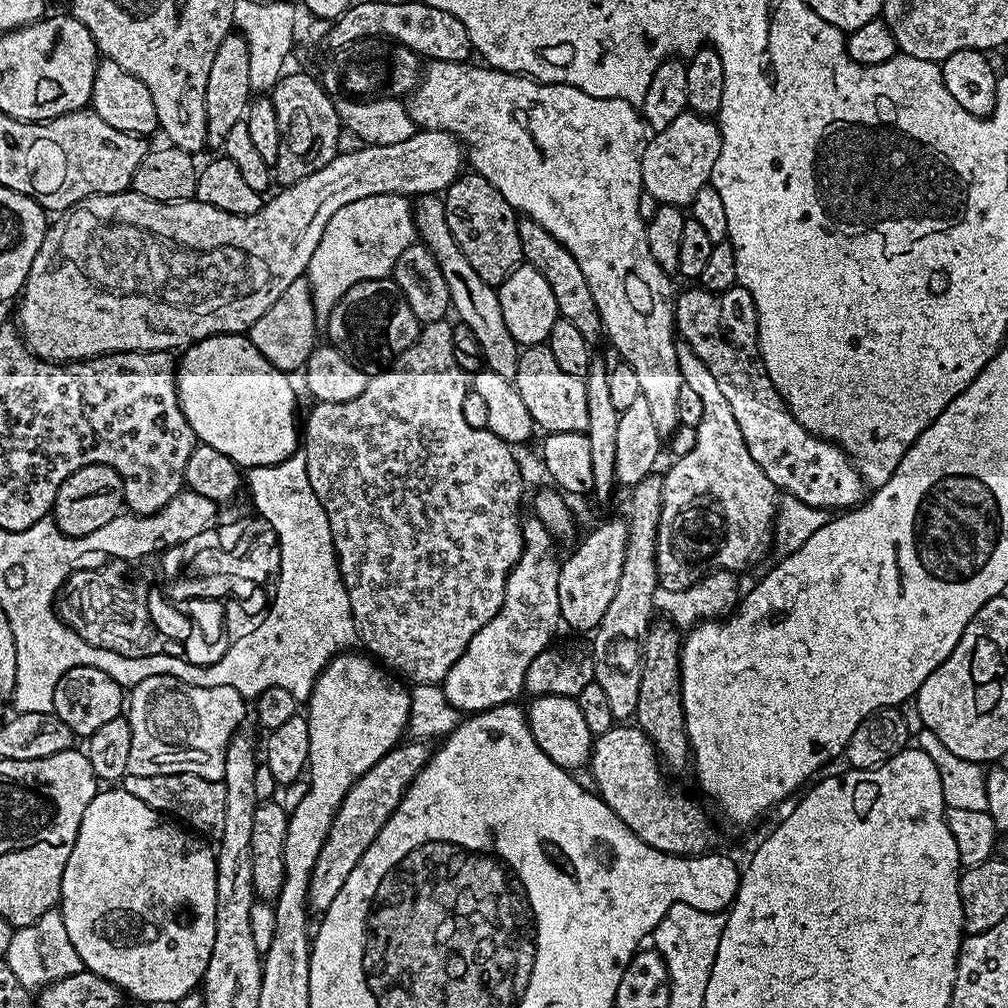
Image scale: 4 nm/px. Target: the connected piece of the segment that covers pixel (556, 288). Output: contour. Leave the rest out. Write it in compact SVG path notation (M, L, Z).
M527 218L518 219L518 242L522 242L522 254L527 263L534 266L550 282L550 291L554 293L554 302L559 319L571 322L576 329L586 338L589 346L596 346L605 335L604 323L598 314L598 306L594 306L594 294L590 294L590 286L578 262L574 262L574 254L550 234L550 230L538 226L538 222Z

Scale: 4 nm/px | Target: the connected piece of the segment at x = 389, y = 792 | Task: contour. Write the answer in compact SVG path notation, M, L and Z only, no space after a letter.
M415 738L401 742L391 748L385 756L378 758L378 762L374 762L374 766L366 770L366 774L362 774L352 783L346 798L342 798L338 806L326 842L318 854L318 862L314 862L308 887L308 907L313 913L324 913L330 902L338 898L338 890L342 890L346 878L350 878L350 870L354 870L362 854L370 850L374 838L378 838L382 826L386 826L390 814L394 814L414 778L428 765L430 755L428 747L425 741Z

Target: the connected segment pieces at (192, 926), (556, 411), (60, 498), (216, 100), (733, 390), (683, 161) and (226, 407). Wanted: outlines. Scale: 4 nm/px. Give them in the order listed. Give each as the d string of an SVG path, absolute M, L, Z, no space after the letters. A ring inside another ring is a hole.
M104 790L97 791L94 799L90 802L90 806L86 806L86 814L82 818L82 826L78 830L78 838L74 842L74 850L70 850L70 862L66 862L66 870L62 874L62 890L60 891L60 902L58 905L59 912L65 920L66 931L70 936L71 942L74 944L75 950L78 952L78 957L84 963L85 969L94 974L98 974L102 978L106 978L110 982L114 982L120 987L121 993L133 996L136 1000L145 1000L148 1004L168 1004L168 1006L175 1005L176 1001L181 1000L184 996L189 996L194 991L197 991L198 985L204 979L204 969L208 967L210 962L210 954L212 953L212 925L214 923L214 852L210 847L204 848L205 841L200 838L192 838L188 844L188 848L180 848L176 852L176 844L172 841L172 832L168 828L164 828L158 833L152 829L151 820L154 819L152 809L146 806L146 802L138 802L133 800L130 794L126 794L123 790L116 790L116 792L104 792Z
M547 343L534 344L521 351L514 383L518 394L522 394L522 402L526 402L526 410L530 410L530 418L537 429L545 433L587 433L588 408L584 381L574 374L566 374L566 370L558 366L554 354L550 354Z
M91 464L82 466L82 470L74 470L62 486L58 486L56 497L52 503L50 518L67 536L85 536L94 534L94 530L106 526L106 522L114 522L125 511L124 479L110 466Z
M233 30L226 34L226 38L222 38L222 46L218 46L218 54L214 54L210 74L206 77L206 138L209 149L223 149L230 129L246 119L248 106L253 99L254 91L250 82L250 47L247 46L246 38Z
M693 286L674 300L674 323L679 339L706 362L706 370L714 374L718 386L726 402L730 402L730 411L738 421L738 430L742 430L742 438L746 438L746 450L750 450L750 458L762 466L762 474L774 482L781 493L794 496L799 500L809 501L814 508L825 510L847 510L855 508L866 496L866 485L860 476L851 456L839 444L831 444L821 436L815 436L806 426L794 418L788 404L778 394L774 382L770 382L770 374L766 374L766 366L760 353L758 338L758 314L754 306L754 298L746 289L739 286L725 292L707 292L706 289Z
M686 110L678 114L678 118L674 118L666 130L655 133L645 143L642 154L643 191L650 193L657 205L691 205L698 190L702 190L711 181L714 162L718 162L719 153L719 123L715 119Z
M229 334L227 336L207 336L205 340L198 341L197 344L189 344L183 349L179 357L178 367L176 369L176 393L182 406L182 414L186 414L186 422L194 430L199 443L210 446L218 450L218 454L226 454L241 469L264 468L268 464L280 464L283 460L288 460L298 452L298 420L296 424L296 392L292 389L289 373L279 372L267 358L252 344L251 339L244 334Z

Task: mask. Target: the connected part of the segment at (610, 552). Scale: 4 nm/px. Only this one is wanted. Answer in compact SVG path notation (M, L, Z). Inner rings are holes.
M627 519L608 520L600 524L572 553L563 557L558 574L561 621L582 632L595 631L610 606L622 575L627 546Z

